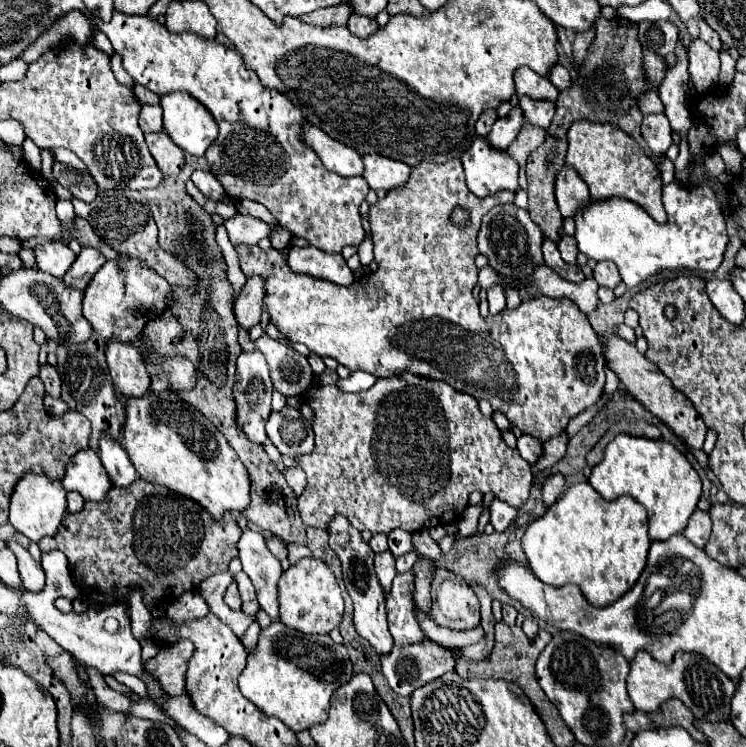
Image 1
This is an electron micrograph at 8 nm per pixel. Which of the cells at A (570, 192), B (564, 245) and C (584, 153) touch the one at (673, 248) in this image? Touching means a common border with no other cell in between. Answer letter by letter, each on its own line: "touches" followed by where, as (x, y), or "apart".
A: touches (581, 207)
B: touches (576, 244)
C: touches (640, 205)

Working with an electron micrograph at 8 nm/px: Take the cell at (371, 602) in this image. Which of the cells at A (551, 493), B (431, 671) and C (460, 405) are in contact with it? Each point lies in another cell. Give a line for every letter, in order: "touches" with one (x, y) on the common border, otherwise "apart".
A: apart
B: touches (388, 651)
C: touches (346, 518)

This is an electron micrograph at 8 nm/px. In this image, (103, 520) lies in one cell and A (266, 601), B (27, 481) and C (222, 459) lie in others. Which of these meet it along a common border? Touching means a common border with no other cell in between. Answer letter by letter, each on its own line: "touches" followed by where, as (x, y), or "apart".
A: touches (237, 542)
B: touches (56, 531)
C: touches (187, 497)

